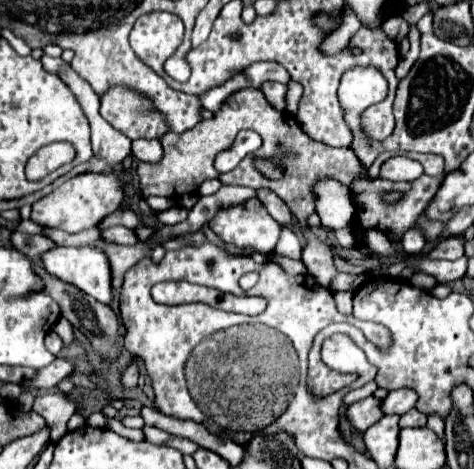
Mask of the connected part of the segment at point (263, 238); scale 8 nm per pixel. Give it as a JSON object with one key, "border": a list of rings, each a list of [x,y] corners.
{"border":[[[260,200],[220,210],[208,226],[224,242],[238,248],[254,248],[262,254],[270,254],[276,248],[282,232],[282,226],[266,212]]]}

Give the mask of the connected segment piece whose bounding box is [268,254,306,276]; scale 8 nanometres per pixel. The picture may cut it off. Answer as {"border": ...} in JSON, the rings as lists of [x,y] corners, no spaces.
{"border":[[[268,256],[268,260],[274,260],[276,264],[282,264],[282,268],[286,268],[286,272],[290,272],[292,276],[294,274],[306,274],[306,268],[304,268],[304,262],[302,260],[290,260],[290,258],[280,258],[280,256]]]}

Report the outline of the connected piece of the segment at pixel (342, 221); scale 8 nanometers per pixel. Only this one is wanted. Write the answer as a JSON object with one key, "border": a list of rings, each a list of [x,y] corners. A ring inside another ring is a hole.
{"border":[[[322,180],[318,188],[318,216],[324,228],[350,228],[356,218],[356,208],[346,200],[346,192],[342,192],[342,184],[334,184],[334,180]]]}

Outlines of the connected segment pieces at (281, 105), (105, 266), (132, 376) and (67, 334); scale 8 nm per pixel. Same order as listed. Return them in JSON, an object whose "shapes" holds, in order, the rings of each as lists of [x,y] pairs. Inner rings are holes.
{"shapes":[[[[266,84],[264,96],[278,111],[283,111],[286,109],[286,92],[288,92],[286,84]]],[[[52,248],[42,256],[48,274],[62,282],[74,284],[88,296],[110,304],[112,284],[110,284],[110,264],[100,248]]],[[[130,364],[128,370],[122,374],[122,388],[132,390],[132,388],[136,388],[136,384],[138,384],[138,368],[136,368],[136,364]]],[[[60,318],[60,320],[52,326],[52,330],[62,338],[64,346],[70,346],[70,344],[74,342],[74,332],[72,332],[72,326],[70,326],[70,322],[68,322],[66,318]]]]}

